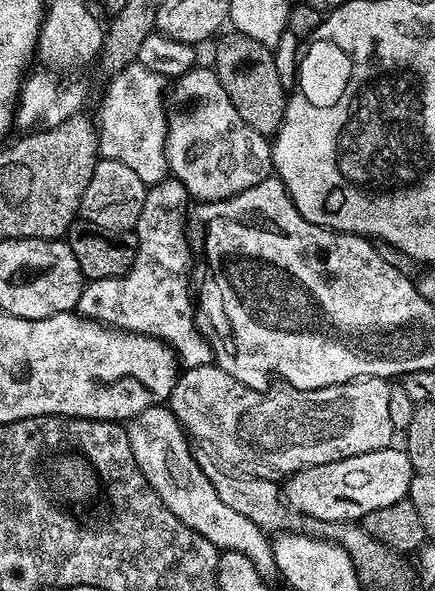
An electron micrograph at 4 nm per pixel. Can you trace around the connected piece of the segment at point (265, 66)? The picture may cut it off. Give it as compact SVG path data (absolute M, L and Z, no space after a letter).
M233 31L230 34L217 45L217 78L223 91L231 95L231 103L235 103L239 115L243 115L250 127L266 135L276 134L285 121L287 92L281 82L281 69L273 58L274 50L242 33Z

